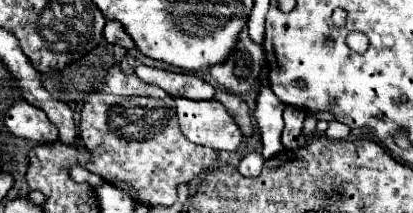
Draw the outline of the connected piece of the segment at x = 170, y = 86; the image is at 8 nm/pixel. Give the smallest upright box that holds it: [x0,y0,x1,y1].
[136,66,214,100]

